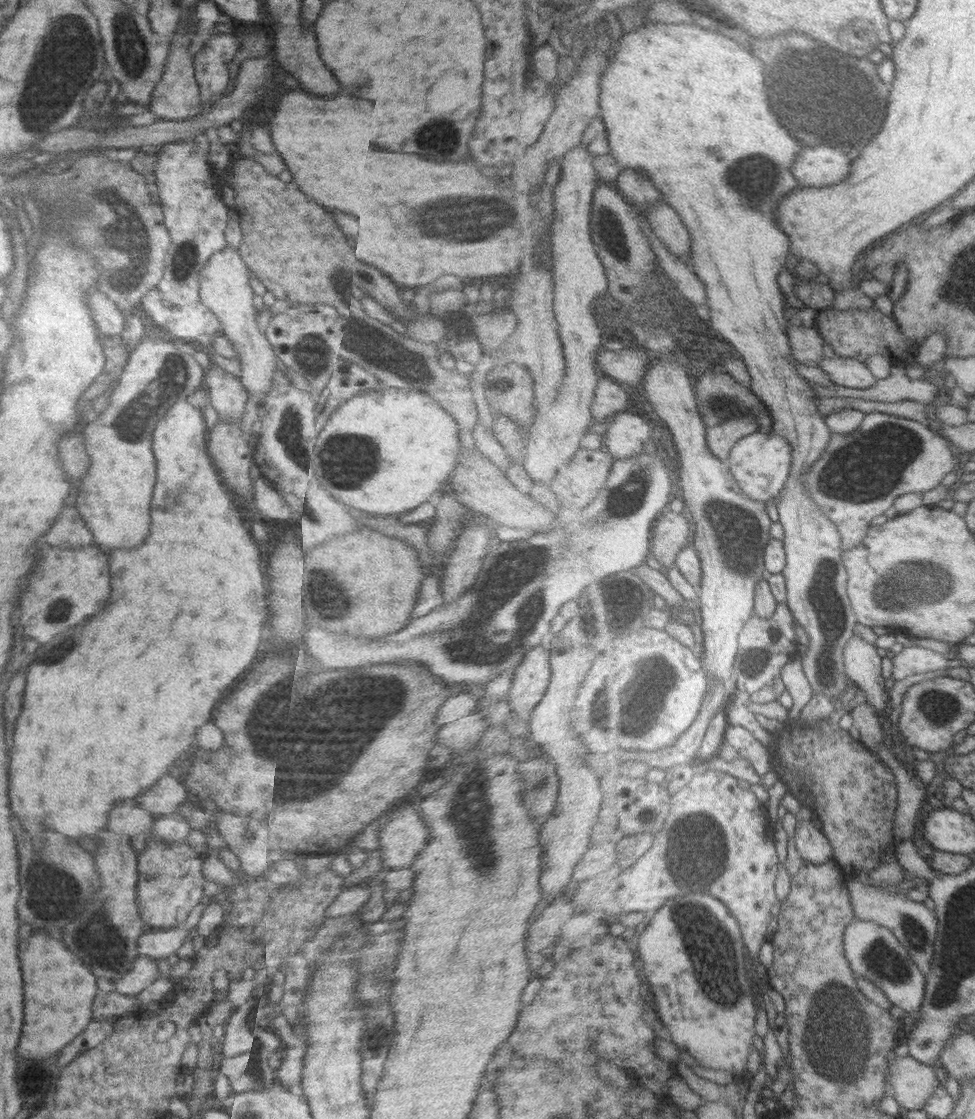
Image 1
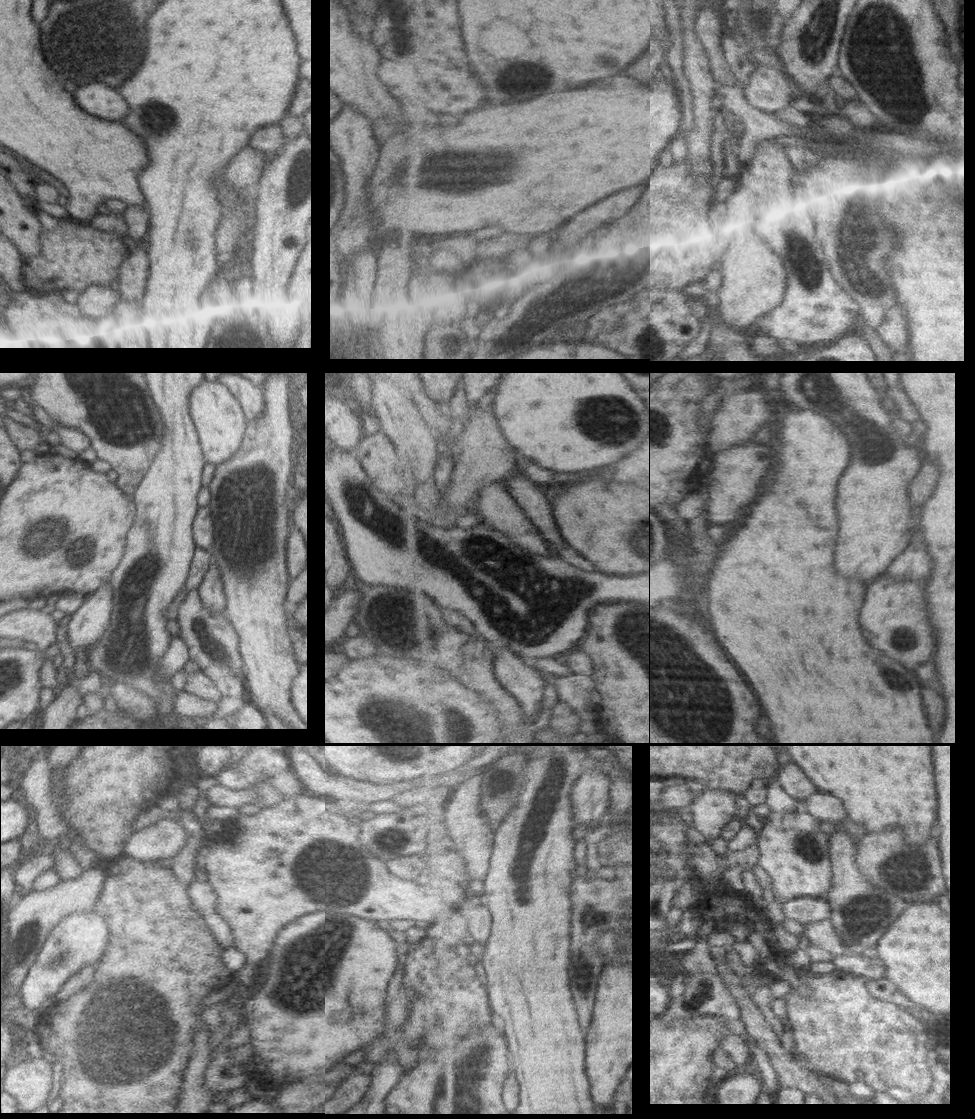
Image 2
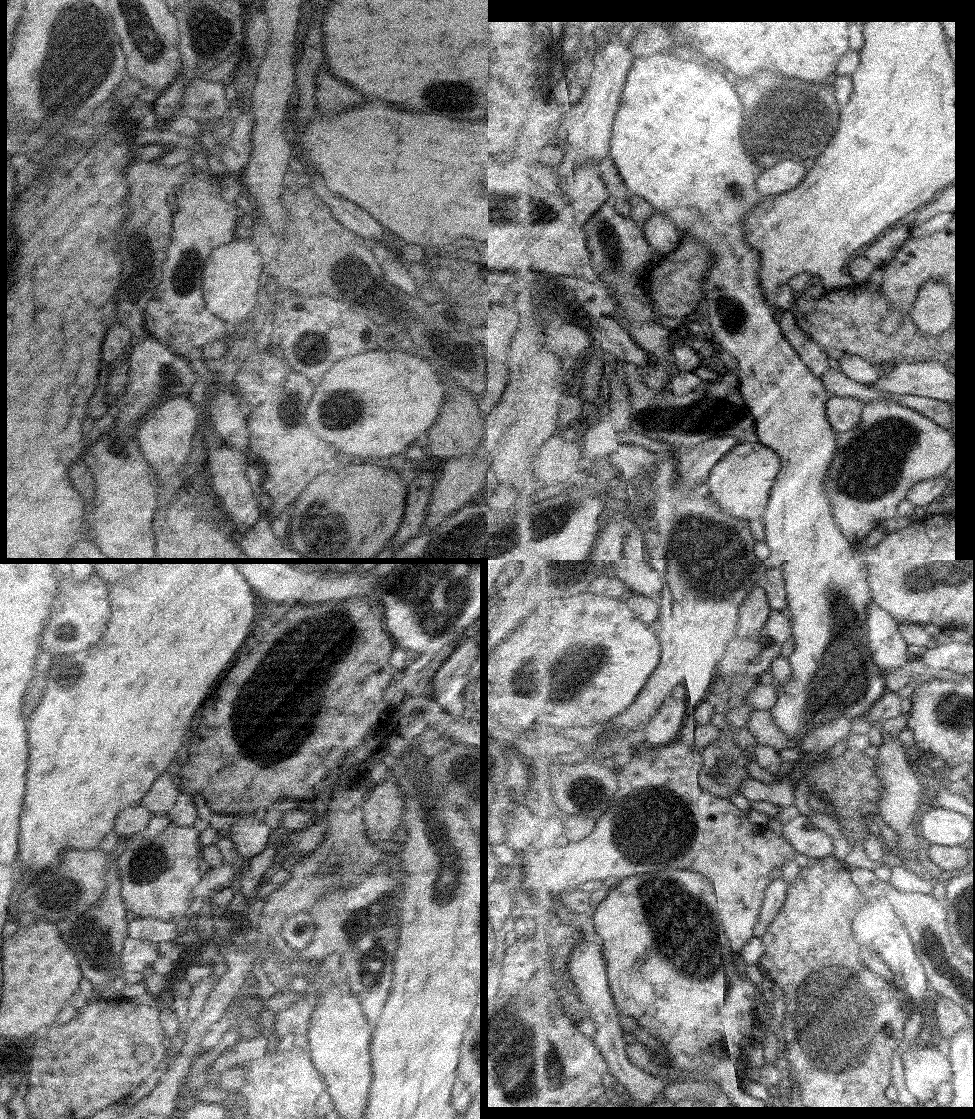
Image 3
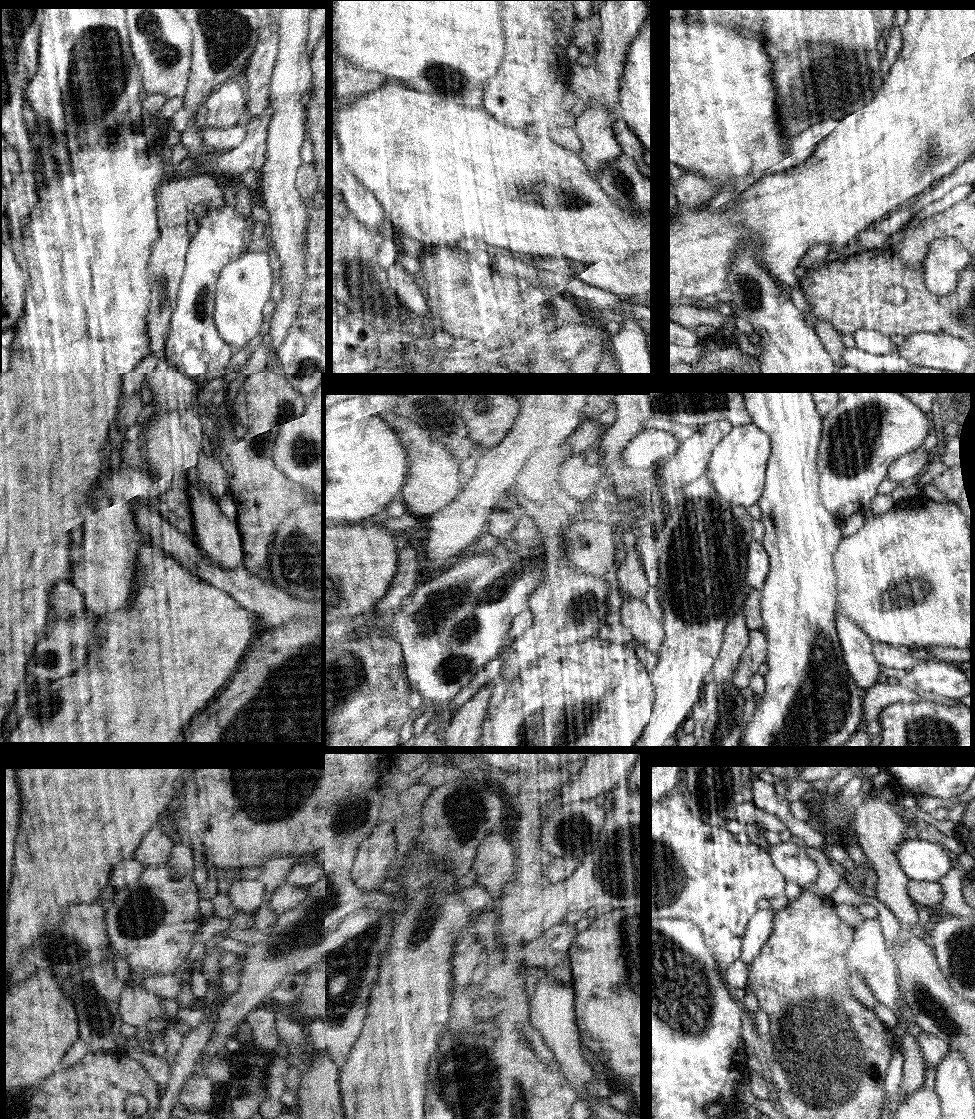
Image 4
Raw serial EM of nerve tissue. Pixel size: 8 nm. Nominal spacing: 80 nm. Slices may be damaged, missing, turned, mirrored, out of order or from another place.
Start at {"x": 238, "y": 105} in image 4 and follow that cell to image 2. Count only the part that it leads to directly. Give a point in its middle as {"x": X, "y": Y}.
{"x": 769, "y": 88}

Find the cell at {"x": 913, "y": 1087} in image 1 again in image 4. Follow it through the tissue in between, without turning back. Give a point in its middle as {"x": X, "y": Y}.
{"x": 919, "y": 1112}

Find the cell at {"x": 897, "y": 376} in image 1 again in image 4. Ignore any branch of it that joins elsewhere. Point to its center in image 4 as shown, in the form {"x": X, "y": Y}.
{"x": 940, "y": 351}

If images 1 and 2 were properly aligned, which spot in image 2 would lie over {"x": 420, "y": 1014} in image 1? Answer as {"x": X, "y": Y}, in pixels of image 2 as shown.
{"x": 553, "y": 974}

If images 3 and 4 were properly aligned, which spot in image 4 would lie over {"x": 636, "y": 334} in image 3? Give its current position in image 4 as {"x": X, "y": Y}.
{"x": 645, "y": 303}

